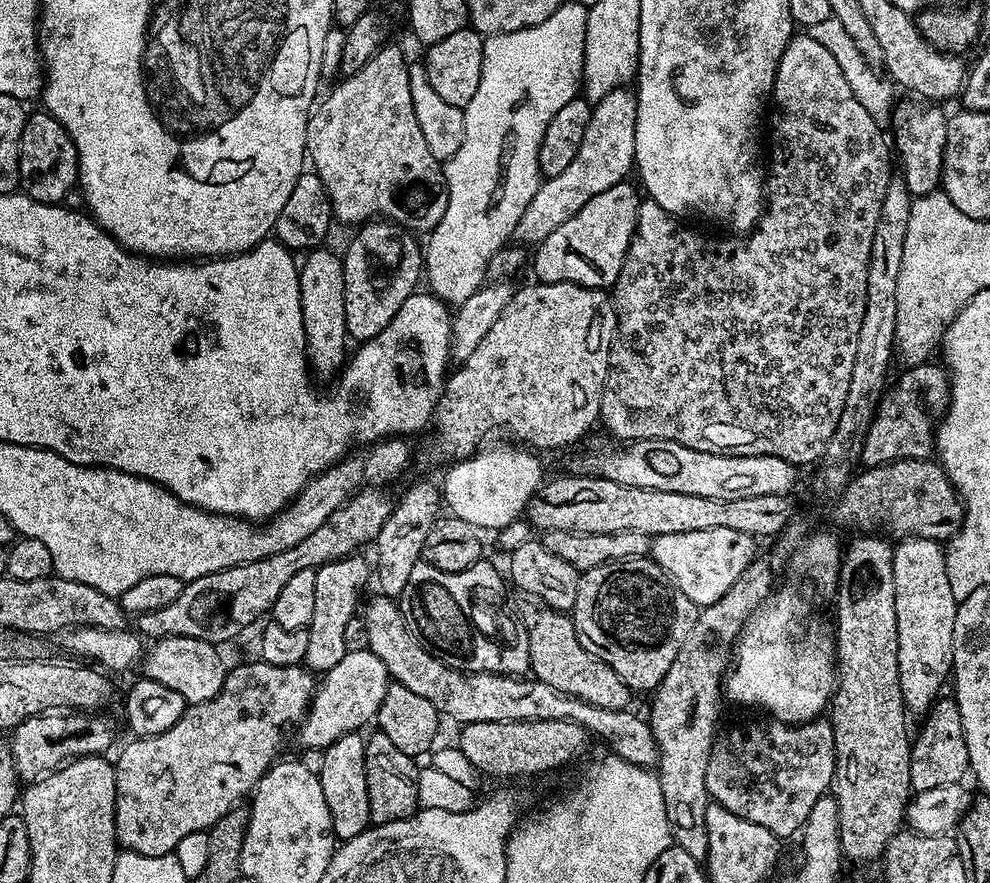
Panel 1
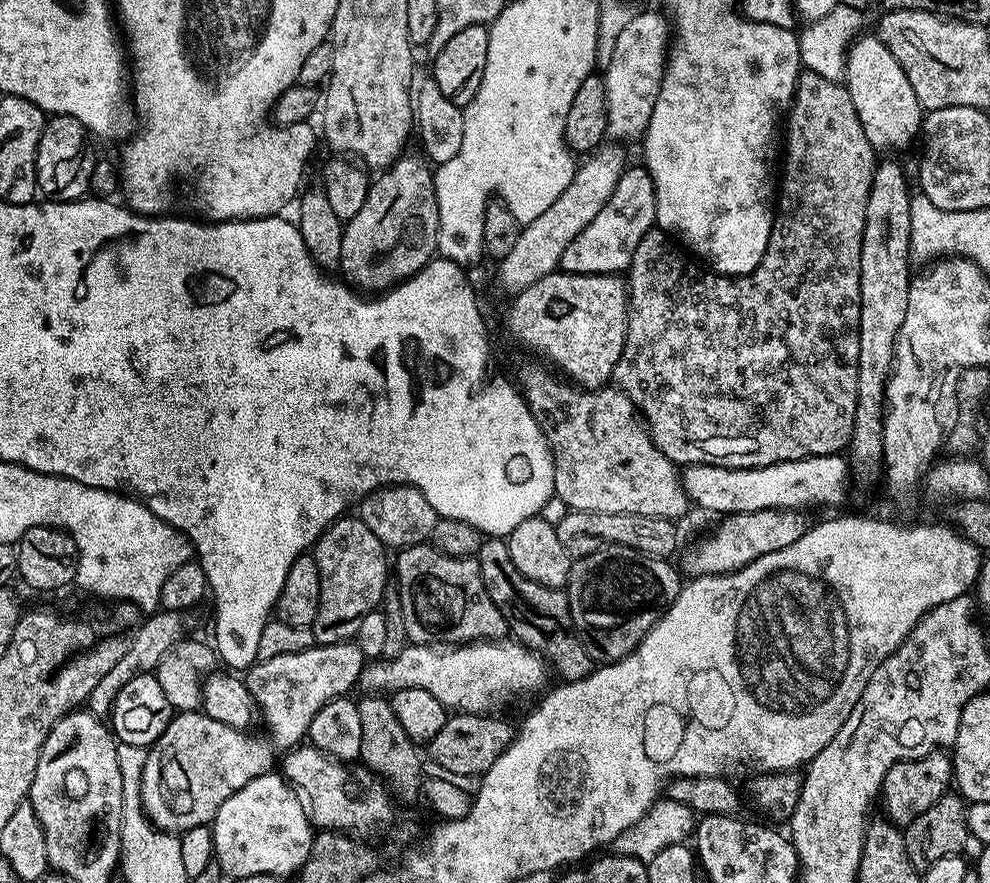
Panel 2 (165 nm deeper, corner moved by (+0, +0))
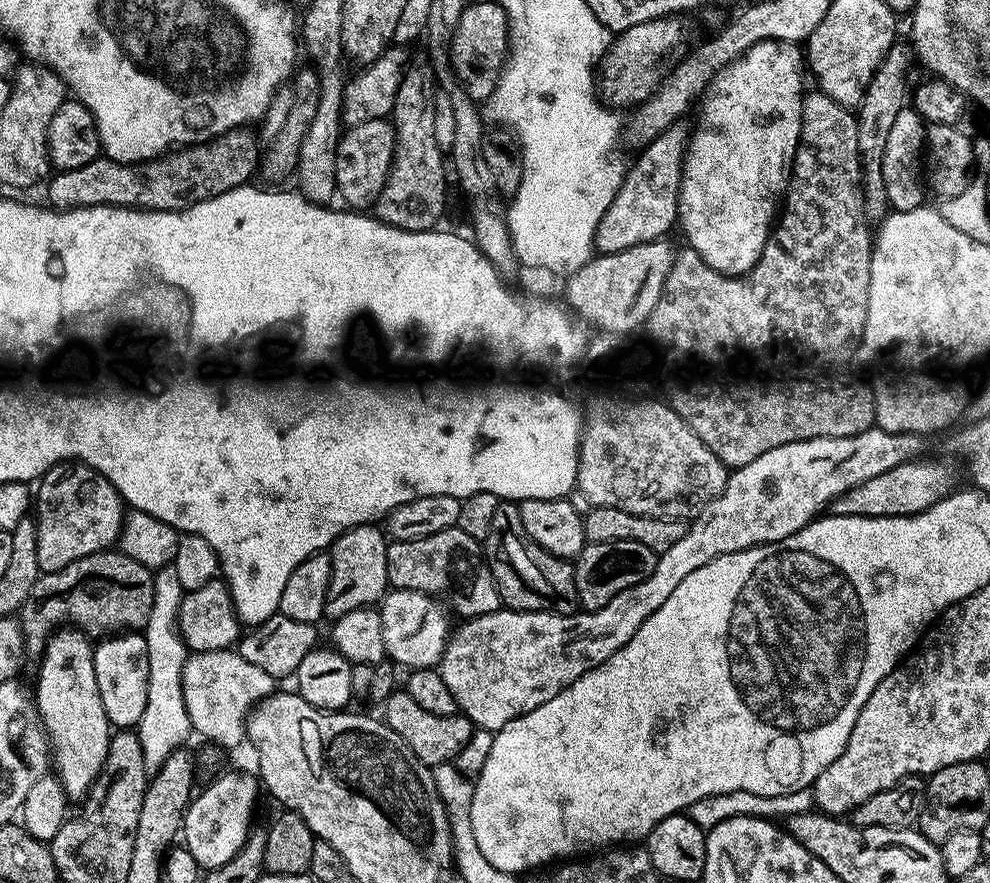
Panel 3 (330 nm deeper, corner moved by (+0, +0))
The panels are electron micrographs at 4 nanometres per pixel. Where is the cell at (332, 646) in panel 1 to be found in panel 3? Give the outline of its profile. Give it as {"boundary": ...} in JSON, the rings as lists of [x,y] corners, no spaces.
{"boundary":[[[365,522],[362,526],[350,529],[337,536],[330,555],[332,558],[332,577],[328,583],[328,597],[324,603],[324,616],[329,621],[341,620],[355,608],[375,605],[385,595],[389,587],[387,578],[387,548],[389,541],[385,533],[376,529],[377,525]]]}

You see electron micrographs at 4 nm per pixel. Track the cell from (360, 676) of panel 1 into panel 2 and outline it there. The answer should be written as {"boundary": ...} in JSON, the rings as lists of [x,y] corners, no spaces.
{"boundary":[[[512,638],[499,640],[481,640],[471,644],[455,646],[429,646],[427,644],[412,644],[405,646],[401,652],[391,658],[380,658],[375,662],[365,663],[360,675],[359,687],[368,694],[391,694],[408,687],[420,687],[444,704],[446,709],[455,710],[460,714],[482,716],[496,714],[504,703],[515,696],[528,696],[536,692],[544,684],[544,679],[550,673],[549,665],[539,652],[525,648],[523,644]]]}

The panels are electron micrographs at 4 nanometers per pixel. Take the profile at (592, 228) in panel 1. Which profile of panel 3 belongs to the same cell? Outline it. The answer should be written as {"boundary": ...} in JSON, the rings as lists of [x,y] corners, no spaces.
{"boundary":[[[684,122],[671,124],[658,138],[641,152],[636,164],[631,165],[624,186],[614,202],[597,223],[595,251],[621,252],[630,246],[649,244],[652,240],[667,237],[678,220],[680,207],[680,179],[684,175],[686,145],[690,139],[689,125]]]}

